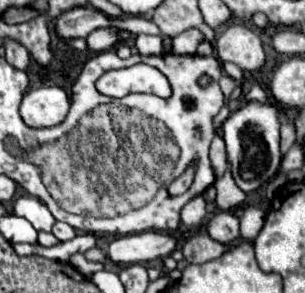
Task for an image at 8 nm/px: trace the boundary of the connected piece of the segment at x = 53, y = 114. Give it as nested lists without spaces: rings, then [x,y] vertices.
[[[47,85],[25,93],[21,101],[21,117],[29,127],[43,129],[59,125],[69,111],[69,97],[57,85]]]

